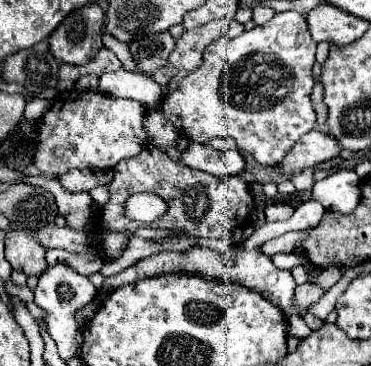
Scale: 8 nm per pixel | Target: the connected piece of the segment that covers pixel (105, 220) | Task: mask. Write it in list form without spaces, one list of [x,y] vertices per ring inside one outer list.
[[[146,147],[138,155],[130,159],[122,159],[114,169],[114,181],[108,185],[110,201],[102,205],[102,215],[96,221],[98,231],[126,231],[134,233],[140,225],[126,217],[124,203],[134,193],[154,193],[162,197],[168,205],[166,213],[152,221],[148,227],[166,227],[180,229],[192,237],[210,237],[210,239],[228,239],[236,227],[248,225],[248,215],[254,209],[254,201],[250,195],[250,185],[240,177],[220,179],[204,171],[190,169],[182,163],[172,161],[166,153],[156,147]]]

